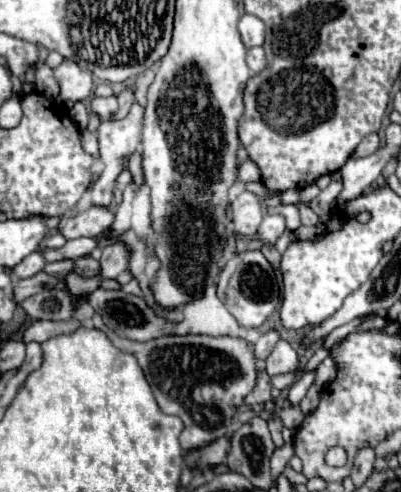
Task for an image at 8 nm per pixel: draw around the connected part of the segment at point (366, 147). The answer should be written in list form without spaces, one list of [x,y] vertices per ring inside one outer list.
[[[369,134],[369,136],[365,136],[365,140],[361,140],[361,144],[355,148],[353,156],[355,156],[355,158],[359,158],[359,156],[369,156],[369,154],[373,154],[377,148],[379,148],[379,136],[377,136],[377,134]]]

